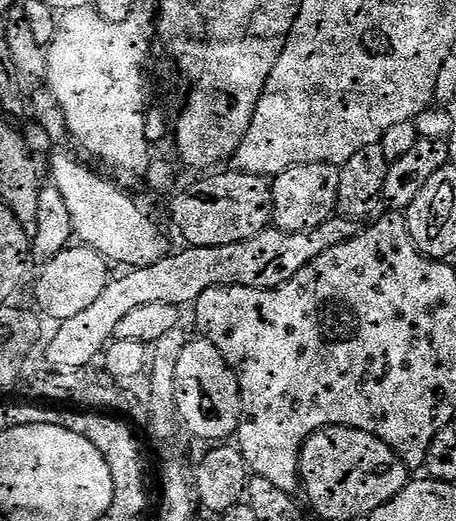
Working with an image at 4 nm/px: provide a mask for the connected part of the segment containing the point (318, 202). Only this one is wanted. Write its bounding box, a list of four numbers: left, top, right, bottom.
[271,162,338,234]

